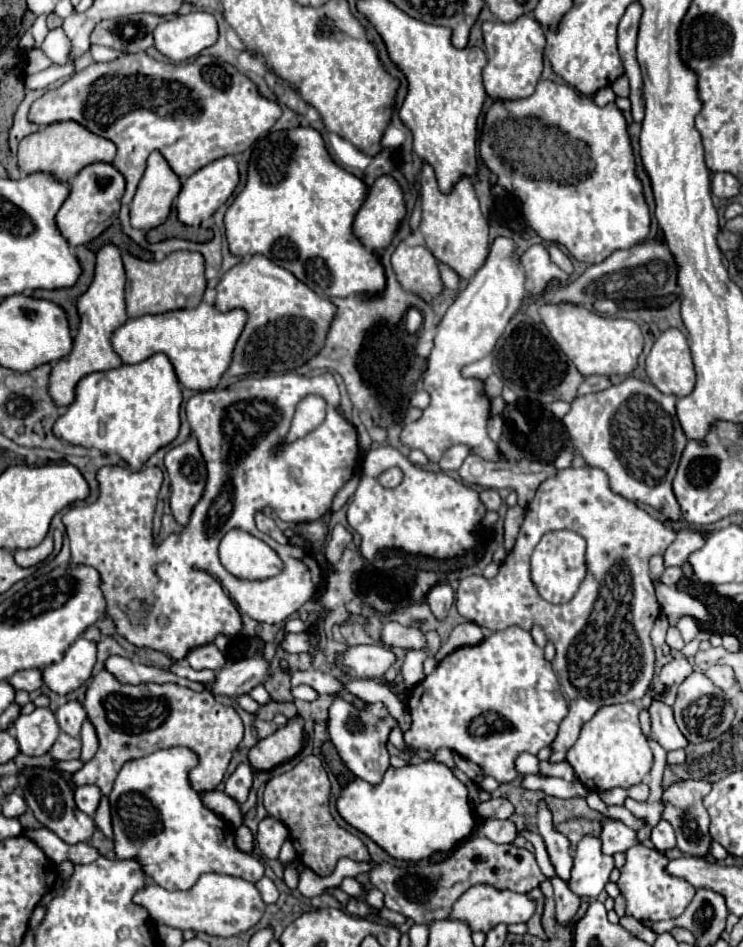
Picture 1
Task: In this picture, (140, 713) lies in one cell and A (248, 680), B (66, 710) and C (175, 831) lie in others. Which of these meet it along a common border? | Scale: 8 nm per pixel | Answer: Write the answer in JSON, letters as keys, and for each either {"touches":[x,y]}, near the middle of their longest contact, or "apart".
{"A":{"touches":[210,692]},"B":{"touches":[84,710]},"C":{"touches":[152,753]}}

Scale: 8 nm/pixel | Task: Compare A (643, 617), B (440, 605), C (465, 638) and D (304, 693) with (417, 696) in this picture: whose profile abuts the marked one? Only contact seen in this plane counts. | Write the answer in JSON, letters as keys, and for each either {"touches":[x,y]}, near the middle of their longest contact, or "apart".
{"A":{"touches":[564,699]},"B":"apart","C":{"touches":[462,647]},"D":"apart"}

